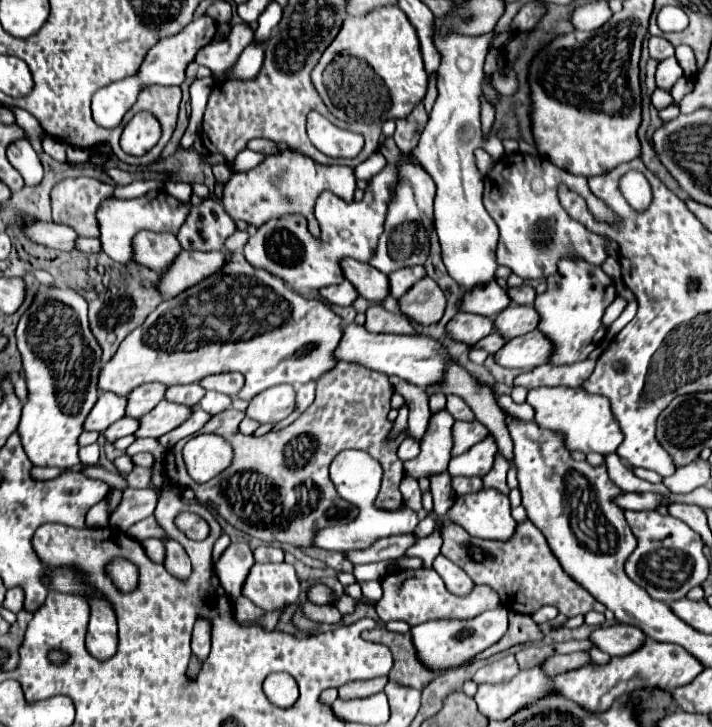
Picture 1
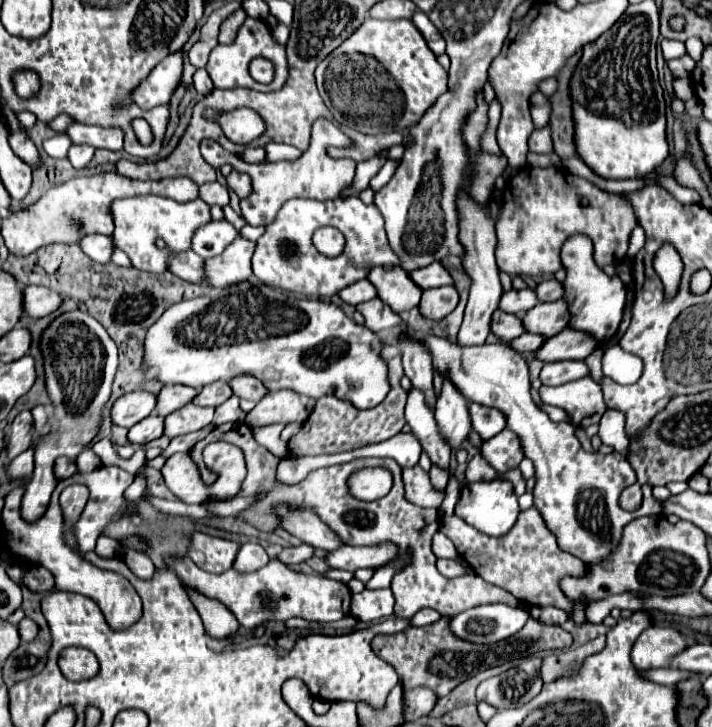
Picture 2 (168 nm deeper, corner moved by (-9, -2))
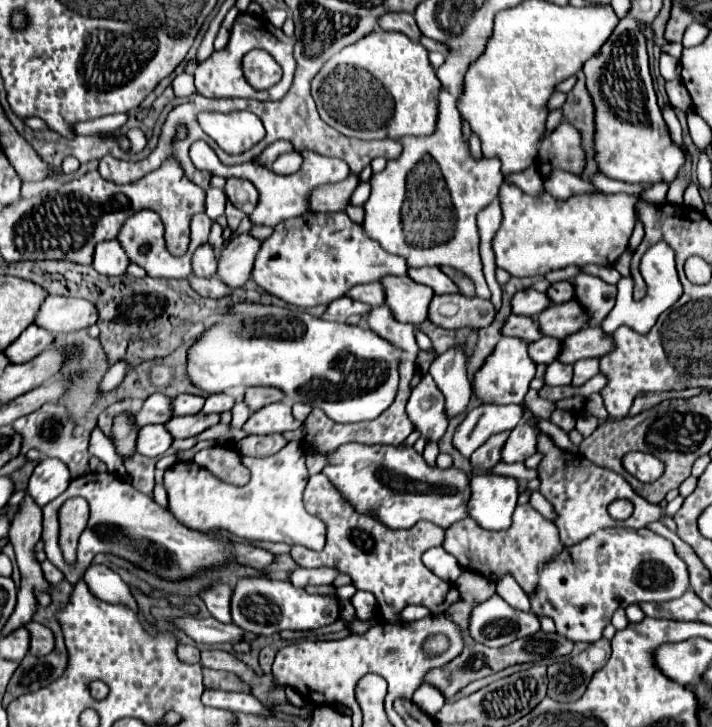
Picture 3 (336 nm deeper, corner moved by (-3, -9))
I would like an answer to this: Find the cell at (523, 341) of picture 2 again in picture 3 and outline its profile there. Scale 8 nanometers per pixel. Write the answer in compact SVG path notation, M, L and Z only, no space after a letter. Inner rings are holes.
M543 336L537 342L529 344L529 356L533 362L541 364L551 364L561 350L561 340L551 340L549 336Z

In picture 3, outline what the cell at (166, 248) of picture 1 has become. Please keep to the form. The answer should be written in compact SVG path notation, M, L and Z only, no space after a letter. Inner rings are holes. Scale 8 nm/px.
M189 276L189 284L191 288L207 298L221 298L225 294L231 292L231 288L227 288L217 276L213 278L199 278L199 276Z

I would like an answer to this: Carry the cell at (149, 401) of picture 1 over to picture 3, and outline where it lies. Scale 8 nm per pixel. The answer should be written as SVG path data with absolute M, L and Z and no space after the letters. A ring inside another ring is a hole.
M179 394L171 402L173 416L183 416L183 414L197 414L203 408L203 396L193 396L193 394Z

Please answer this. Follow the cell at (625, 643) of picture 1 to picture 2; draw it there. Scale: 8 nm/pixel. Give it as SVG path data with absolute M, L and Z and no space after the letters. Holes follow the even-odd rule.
M653 627L641 633L631 651L631 661L639 671L669 667L671 659L687 649L693 639L685 637L675 627Z

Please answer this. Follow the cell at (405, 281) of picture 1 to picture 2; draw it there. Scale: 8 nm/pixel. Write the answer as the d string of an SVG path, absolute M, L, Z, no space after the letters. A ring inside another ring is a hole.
M429 263L427 267L415 269L413 273L409 273L411 279L421 287L421 289L429 289L429 287L441 287L441 285L451 285L453 279L451 275L443 269L441 263Z

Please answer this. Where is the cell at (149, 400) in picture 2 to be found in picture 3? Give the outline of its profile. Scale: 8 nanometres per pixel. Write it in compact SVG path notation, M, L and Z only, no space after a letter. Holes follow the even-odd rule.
M153 394L149 396L143 406L135 412L135 424L145 426L145 424L165 424L171 418L171 402L163 394Z

